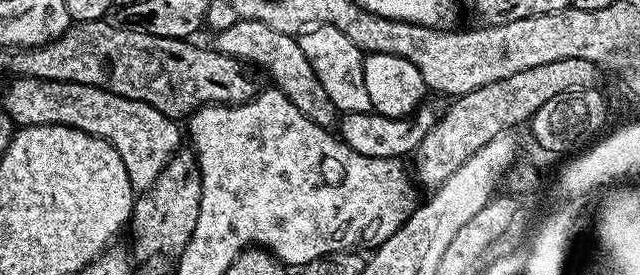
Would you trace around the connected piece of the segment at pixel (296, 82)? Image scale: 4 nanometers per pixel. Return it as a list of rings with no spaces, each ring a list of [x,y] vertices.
[[[239,19],[236,25],[232,25],[232,29],[217,32],[213,38],[213,50],[228,57],[236,57],[263,72],[266,70],[270,74],[271,81],[274,82],[271,84],[277,90],[283,91],[288,97],[288,101],[292,101],[292,105],[296,105],[296,109],[300,109],[300,113],[304,113],[304,117],[308,117],[320,127],[330,129],[333,128],[333,123],[335,126],[334,102],[330,100],[328,93],[324,93],[324,85],[320,85],[308,57],[304,57],[304,49],[300,49],[295,36],[276,33],[276,29],[268,29],[268,25],[264,25],[260,21]]]

